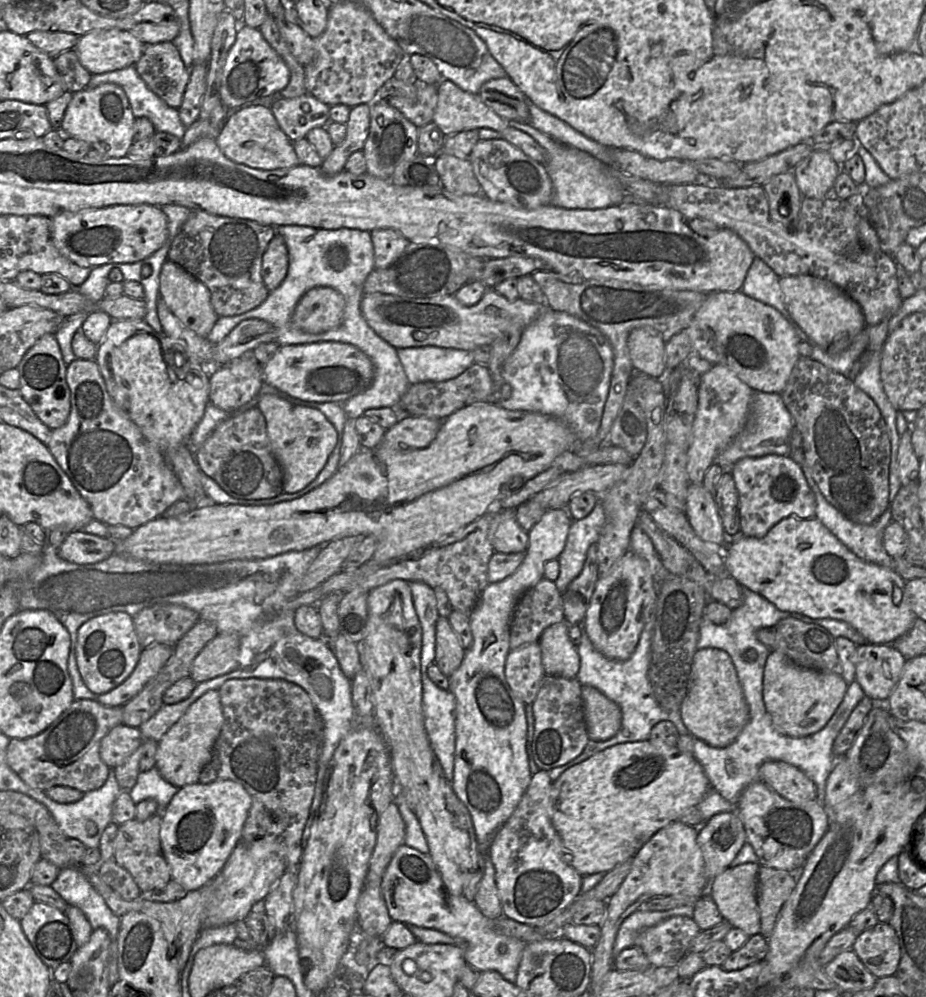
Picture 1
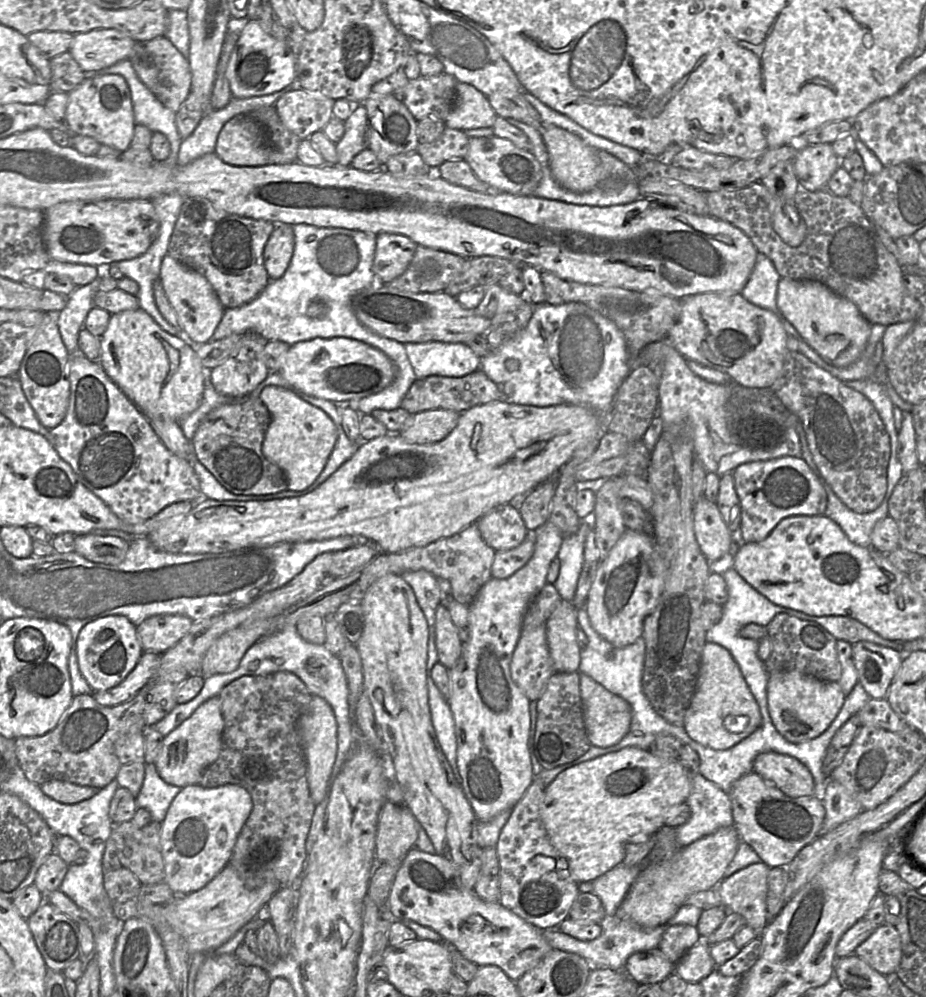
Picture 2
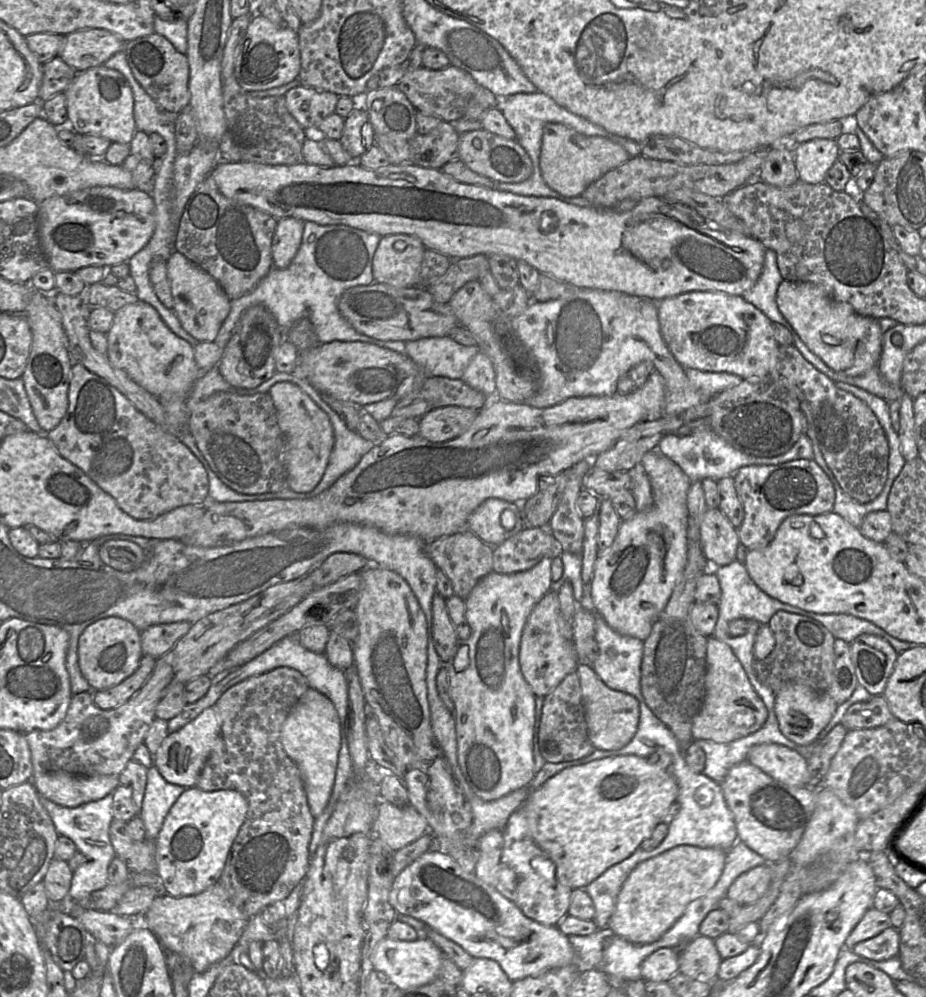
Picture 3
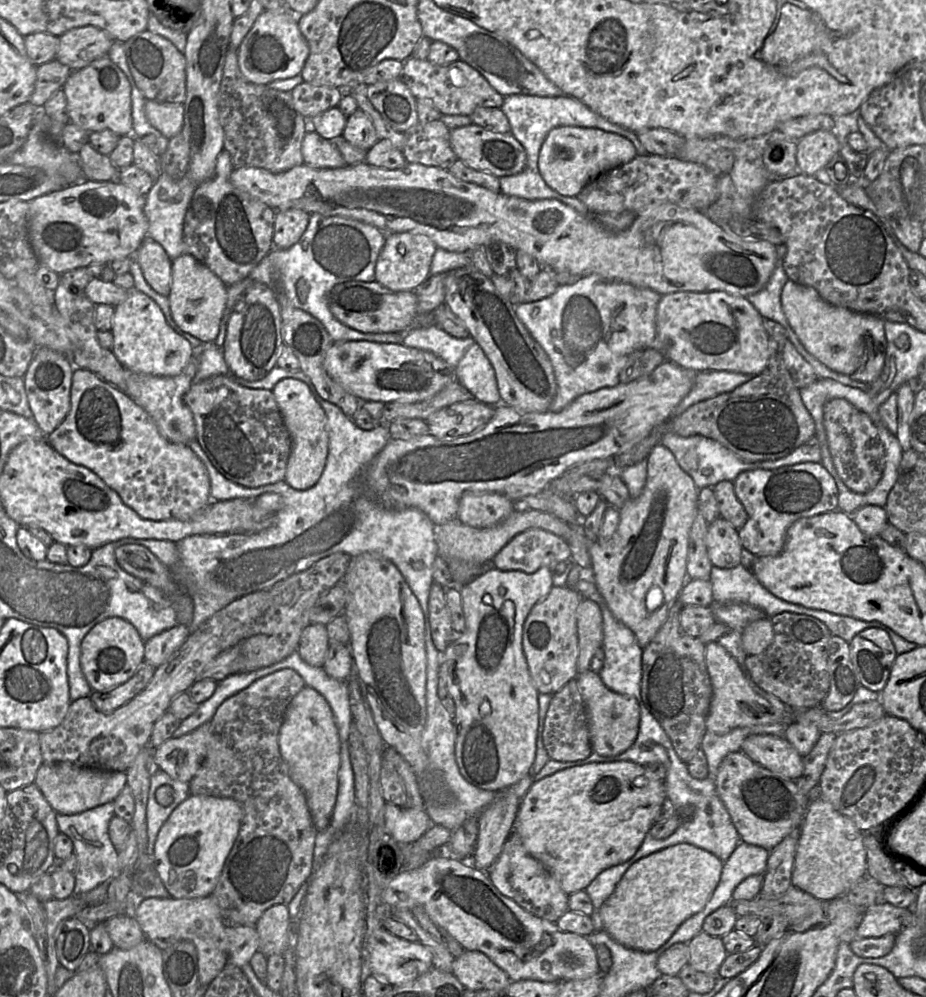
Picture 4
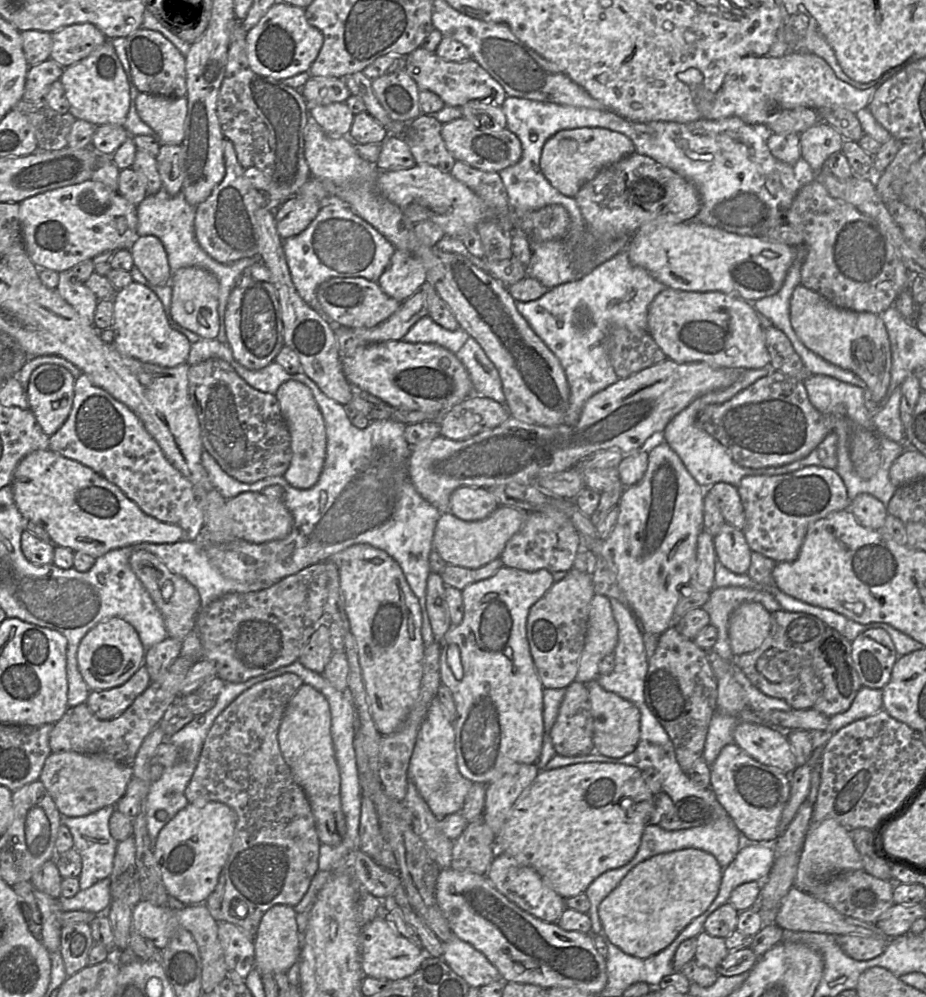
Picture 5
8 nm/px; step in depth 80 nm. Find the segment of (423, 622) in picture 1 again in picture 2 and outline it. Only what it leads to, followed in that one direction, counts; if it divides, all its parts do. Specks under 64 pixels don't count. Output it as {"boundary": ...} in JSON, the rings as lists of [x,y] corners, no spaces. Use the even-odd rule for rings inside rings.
{"boundary":[[[408,571],[402,575],[403,579],[413,590],[417,603],[421,608],[428,626],[427,647],[427,675],[433,663],[432,655],[437,652],[435,642],[435,618],[436,609],[440,604],[440,592],[437,578],[428,571]]]}

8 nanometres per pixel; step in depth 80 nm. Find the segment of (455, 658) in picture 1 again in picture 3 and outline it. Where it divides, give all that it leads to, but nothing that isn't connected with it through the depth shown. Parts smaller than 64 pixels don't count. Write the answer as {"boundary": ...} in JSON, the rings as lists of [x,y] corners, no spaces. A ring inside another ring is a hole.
{"boundary":[[[439,593],[432,600],[432,634],[435,649],[444,664],[451,658],[459,638],[448,614],[446,599]]]}

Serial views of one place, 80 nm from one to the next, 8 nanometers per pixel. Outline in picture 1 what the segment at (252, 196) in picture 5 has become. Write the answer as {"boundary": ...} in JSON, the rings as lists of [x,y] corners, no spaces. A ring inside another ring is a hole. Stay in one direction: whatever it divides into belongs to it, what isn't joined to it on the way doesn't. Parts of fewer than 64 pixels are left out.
{"boundary":[[[200,209],[190,210],[187,221],[171,243],[167,259],[184,268],[207,286],[212,307],[219,317],[239,315],[258,307],[269,294],[261,275],[262,258],[276,235],[276,228],[248,219],[218,216]]]}

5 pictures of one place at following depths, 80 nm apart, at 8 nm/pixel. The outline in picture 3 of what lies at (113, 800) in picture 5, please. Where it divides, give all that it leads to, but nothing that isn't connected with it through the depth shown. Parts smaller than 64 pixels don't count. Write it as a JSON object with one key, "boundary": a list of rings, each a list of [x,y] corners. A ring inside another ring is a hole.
{"boundary":[[[66,772],[33,775],[31,782],[41,797],[69,808],[100,800],[120,785],[117,775],[85,777]]]}

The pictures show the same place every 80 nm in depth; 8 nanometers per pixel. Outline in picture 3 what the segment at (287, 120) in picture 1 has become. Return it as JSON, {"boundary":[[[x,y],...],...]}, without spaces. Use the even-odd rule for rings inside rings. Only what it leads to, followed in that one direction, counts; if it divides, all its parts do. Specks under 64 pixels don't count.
{"boundary":[[[301,84],[284,95],[287,109],[307,131],[307,136],[317,133],[318,125],[335,111],[340,97],[335,93],[319,91]]]}

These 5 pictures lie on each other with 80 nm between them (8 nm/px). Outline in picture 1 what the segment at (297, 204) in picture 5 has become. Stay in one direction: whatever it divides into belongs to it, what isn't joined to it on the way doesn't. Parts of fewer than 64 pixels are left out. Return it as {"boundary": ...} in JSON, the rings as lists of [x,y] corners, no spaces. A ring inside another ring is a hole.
{"boundary":[[[276,233],[262,258],[261,275],[268,291],[275,290],[283,282],[288,266],[287,246],[284,238]]]}

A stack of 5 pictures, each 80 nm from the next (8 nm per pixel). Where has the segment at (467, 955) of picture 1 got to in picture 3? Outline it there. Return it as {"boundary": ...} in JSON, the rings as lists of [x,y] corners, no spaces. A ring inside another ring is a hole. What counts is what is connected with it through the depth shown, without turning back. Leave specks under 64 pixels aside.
{"boundary":[[[427,851],[394,879],[389,903],[399,915],[423,922],[458,944],[473,958],[496,961],[511,981],[577,964],[568,936],[557,926],[545,926],[528,917],[497,889],[465,872],[449,855]]]}

